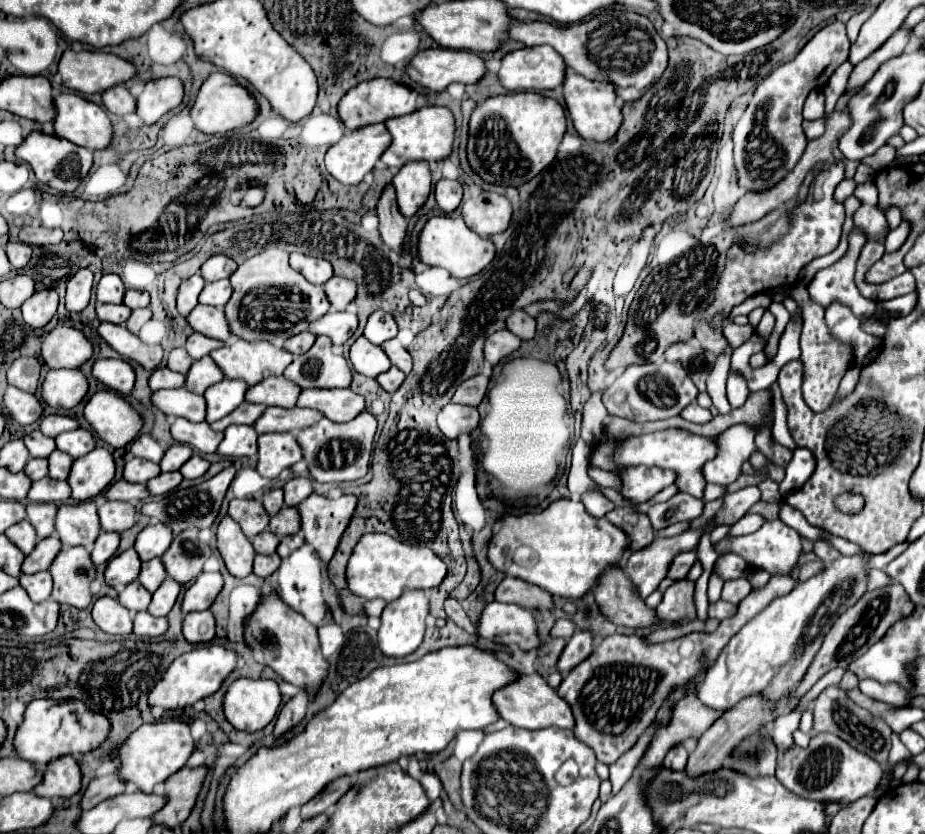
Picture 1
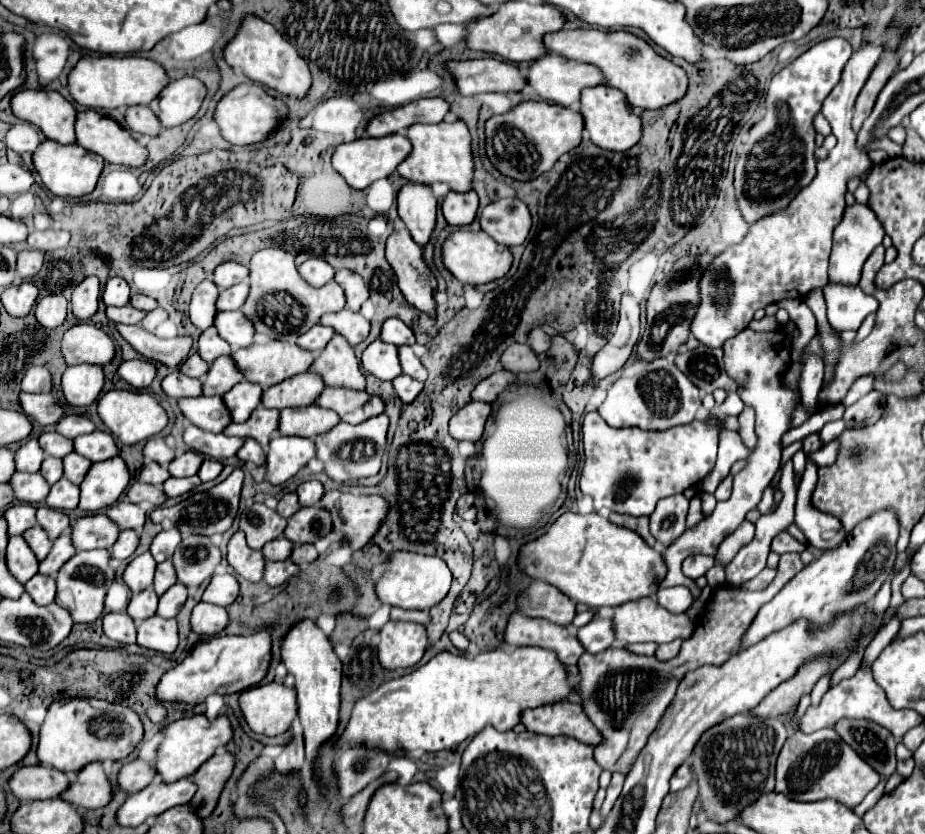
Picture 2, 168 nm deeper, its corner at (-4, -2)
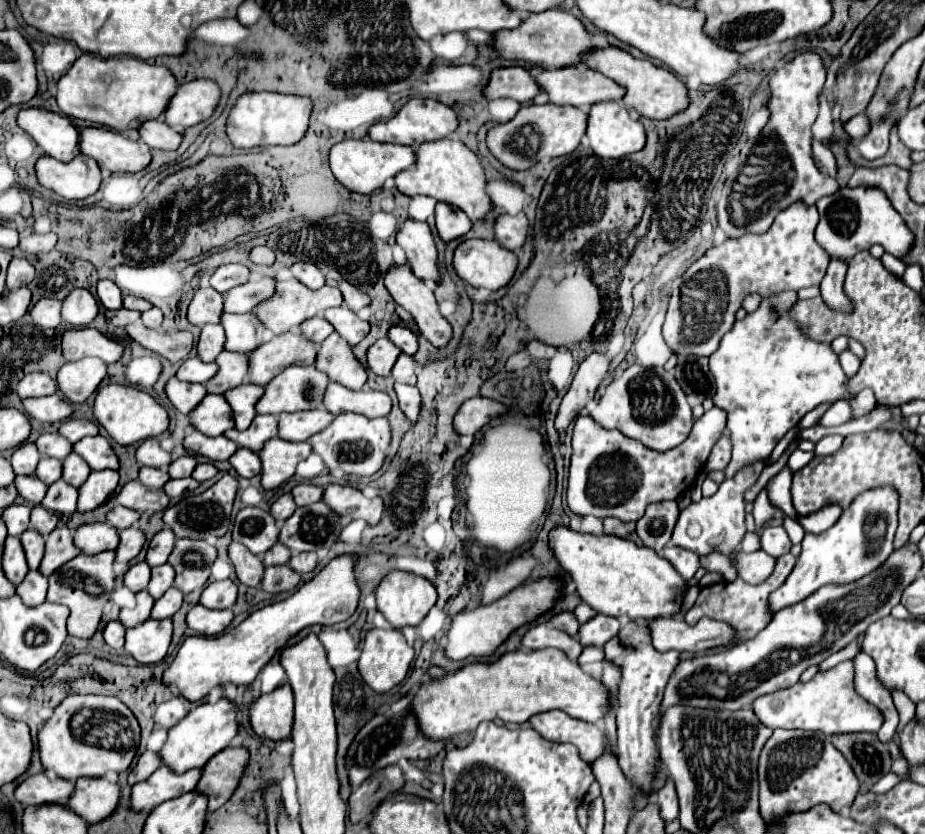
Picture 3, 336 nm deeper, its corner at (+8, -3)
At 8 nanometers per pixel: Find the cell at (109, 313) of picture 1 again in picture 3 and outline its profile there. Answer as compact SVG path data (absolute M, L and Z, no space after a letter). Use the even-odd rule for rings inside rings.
M116 309L116 311L104 311L104 317L110 325L114 327L126 327L130 323L136 323L140 319L140 311L130 311L130 309Z

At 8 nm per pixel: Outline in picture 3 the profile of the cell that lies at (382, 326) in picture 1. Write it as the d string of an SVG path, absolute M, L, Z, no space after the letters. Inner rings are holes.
M402 325L390 327L390 329L388 329L388 339L390 339L398 349L402 349L406 355L414 355L416 349L418 349L416 335L414 335L408 327L402 327Z

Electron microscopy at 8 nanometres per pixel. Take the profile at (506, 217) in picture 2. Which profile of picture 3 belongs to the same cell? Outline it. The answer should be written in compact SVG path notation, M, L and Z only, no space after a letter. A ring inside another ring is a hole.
M502 213L494 219L494 235L496 241L510 251L518 251L526 239L526 229L528 229L528 219L524 213L518 215L508 215Z

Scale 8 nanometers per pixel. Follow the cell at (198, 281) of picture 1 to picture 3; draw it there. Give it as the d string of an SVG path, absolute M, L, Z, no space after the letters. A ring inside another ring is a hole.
M200 287L194 293L194 299L190 301L188 307L188 323L192 325L206 325L206 323L218 323L220 321L220 313L222 313L222 295L218 291L214 291L212 287Z

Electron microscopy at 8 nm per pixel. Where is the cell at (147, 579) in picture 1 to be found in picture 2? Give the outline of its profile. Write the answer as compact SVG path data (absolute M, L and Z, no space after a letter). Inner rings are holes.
M170 560L158 564L158 568L156 568L156 578L154 578L154 590L156 590L156 594L162 596L170 586L176 584L176 580L178 580L178 578L176 578L176 570L174 570L174 566L172 566Z

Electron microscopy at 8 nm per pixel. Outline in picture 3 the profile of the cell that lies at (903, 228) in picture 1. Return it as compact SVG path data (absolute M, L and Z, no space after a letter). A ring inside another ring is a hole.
M884 253L882 257L880 257L880 261L882 261L882 265L888 269L888 271L892 271L896 277L902 277L904 275L904 263L900 263L900 259L896 259L894 255L888 255L888 253Z

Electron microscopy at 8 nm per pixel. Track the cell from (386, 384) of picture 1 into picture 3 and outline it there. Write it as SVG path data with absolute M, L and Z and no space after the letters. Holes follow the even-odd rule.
M394 383L394 391L398 395L398 403L400 403L400 409L404 411L404 415L410 421L416 421L416 417L420 413L420 393L418 393L418 389L404 385L404 383Z

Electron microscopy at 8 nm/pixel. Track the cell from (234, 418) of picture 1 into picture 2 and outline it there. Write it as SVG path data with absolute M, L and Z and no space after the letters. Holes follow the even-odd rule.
M258 406L248 422L242 424L232 422L224 430L224 434L238 438L254 438L264 450L268 450L270 438L278 432L278 420L280 420L280 410L268 410L264 406Z

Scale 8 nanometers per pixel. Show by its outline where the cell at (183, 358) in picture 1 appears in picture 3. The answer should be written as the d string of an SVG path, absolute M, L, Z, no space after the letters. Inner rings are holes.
M188 357L180 365L176 377L188 383L206 383L216 373L216 369L216 363L202 363L198 357Z

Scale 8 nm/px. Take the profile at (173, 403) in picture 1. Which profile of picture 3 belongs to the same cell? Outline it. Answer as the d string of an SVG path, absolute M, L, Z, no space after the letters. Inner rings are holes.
M206 395L188 415L190 417L190 425L194 429L198 429L204 435L212 435L218 437L222 435L226 429L234 427L232 421L232 409L226 403L224 395Z

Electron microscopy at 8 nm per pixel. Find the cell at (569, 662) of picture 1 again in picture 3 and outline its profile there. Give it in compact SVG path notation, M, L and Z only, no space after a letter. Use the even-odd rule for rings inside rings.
M598 613L596 617L592 617L588 623L580 625L578 629L578 641L588 647L588 645L594 645L594 647L602 647L608 639L612 639L616 633L620 631L620 623L616 617L608 617L608 615L602 615Z

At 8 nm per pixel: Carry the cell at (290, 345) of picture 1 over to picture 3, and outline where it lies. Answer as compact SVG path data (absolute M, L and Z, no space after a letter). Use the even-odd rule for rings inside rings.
M312 317L300 325L300 333L314 343L322 343L332 331L332 325L322 317Z

